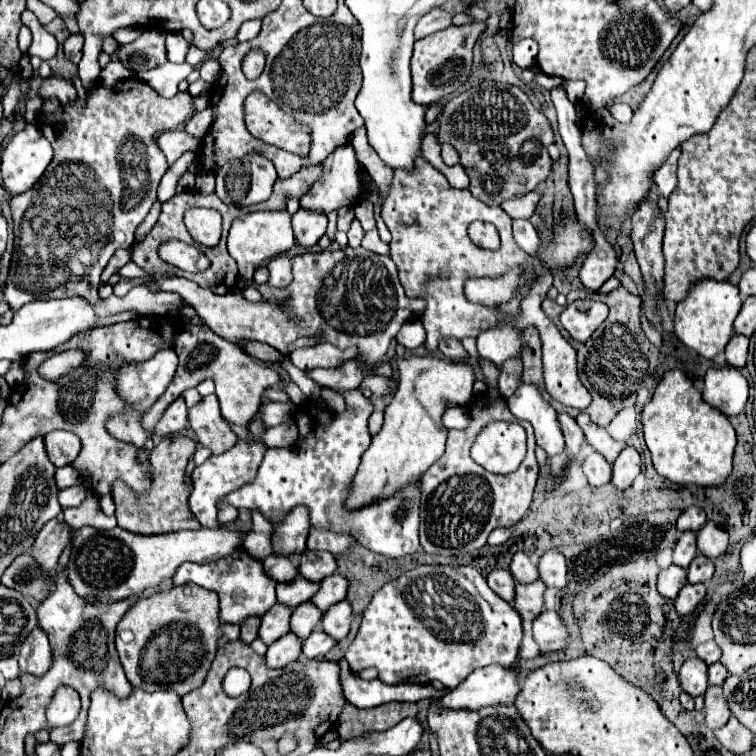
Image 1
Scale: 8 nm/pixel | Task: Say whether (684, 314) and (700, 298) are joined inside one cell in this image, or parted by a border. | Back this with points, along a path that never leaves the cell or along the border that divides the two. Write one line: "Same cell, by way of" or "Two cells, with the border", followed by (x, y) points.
Same cell, by way of (693, 306)

